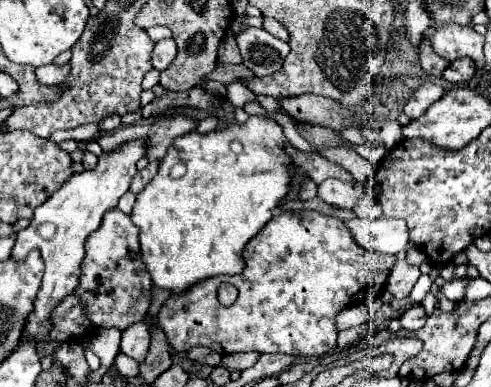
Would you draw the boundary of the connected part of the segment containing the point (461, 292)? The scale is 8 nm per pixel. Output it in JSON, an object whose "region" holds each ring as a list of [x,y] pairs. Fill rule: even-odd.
{"region":[[[462,279],[462,281],[450,281],[450,283],[446,283],[442,289],[444,289],[444,293],[446,293],[446,297],[448,297],[450,301],[458,303],[458,301],[462,301],[462,297],[466,295],[466,281],[464,281],[464,279]]]}

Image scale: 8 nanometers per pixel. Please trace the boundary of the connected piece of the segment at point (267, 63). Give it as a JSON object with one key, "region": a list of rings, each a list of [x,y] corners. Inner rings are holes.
{"region":[[[246,27],[236,35],[242,63],[256,75],[266,77],[282,67],[290,47],[286,41],[272,37],[262,27]]]}

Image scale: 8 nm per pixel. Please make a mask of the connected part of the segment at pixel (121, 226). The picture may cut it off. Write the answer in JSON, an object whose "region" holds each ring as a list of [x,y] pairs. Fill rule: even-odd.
{"region":[[[120,209],[108,211],[100,229],[88,237],[80,283],[74,289],[74,295],[78,295],[86,309],[86,317],[94,327],[116,327],[124,331],[132,323],[144,319],[150,307],[150,287],[152,281],[140,255],[138,227]]]}

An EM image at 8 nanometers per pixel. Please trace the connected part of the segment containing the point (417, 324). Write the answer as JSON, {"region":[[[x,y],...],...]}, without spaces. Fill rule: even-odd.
{"region":[[[414,305],[414,307],[410,307],[410,309],[400,317],[400,323],[402,323],[404,329],[416,331],[416,329],[422,329],[422,327],[424,327],[426,317],[428,317],[428,315],[426,315],[424,307],[422,307],[422,305]]]}

